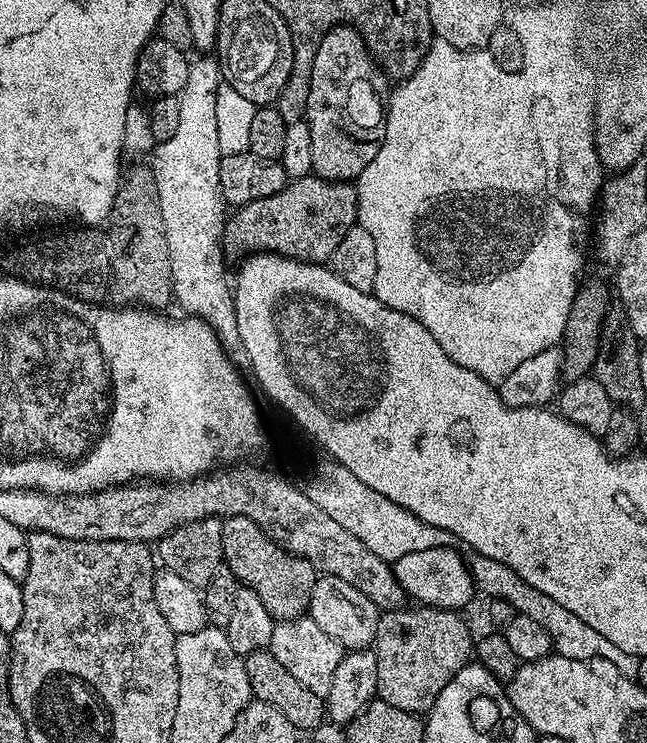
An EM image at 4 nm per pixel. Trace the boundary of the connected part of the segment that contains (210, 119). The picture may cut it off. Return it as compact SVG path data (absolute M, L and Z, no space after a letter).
M215 59L212 60L195 60L191 61L188 69L188 77L186 78L186 86L182 86L179 92L180 105L178 106L179 117L178 126L174 130L174 135L165 140L159 141L155 145L156 149L152 152L152 160L150 159L150 167L154 174L154 182L158 186L158 206L162 206L162 230L166 230L166 246L168 247L168 257L170 258L170 270L172 271L172 294L175 303L184 307L183 311L189 316L196 316L200 320L206 321L219 336L221 344L225 346L239 345L238 338L238 322L236 321L236 311L232 305L232 288L230 280L224 277L224 260L220 254L222 252L222 237L224 235L224 226L226 223L226 205L224 203L224 195L220 189L220 158L221 153L218 144L218 121L215 117L215 100L217 92L222 85L222 69Z

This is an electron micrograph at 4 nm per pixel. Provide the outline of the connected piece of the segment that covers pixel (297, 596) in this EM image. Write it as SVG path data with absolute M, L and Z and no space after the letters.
M229 516L222 526L223 563L243 587L254 590L273 621L296 620L308 611L312 587L318 573L306 558L298 558L274 543L249 516Z

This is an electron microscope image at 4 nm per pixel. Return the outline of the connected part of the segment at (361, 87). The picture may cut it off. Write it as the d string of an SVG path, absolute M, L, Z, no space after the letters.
M337 24L321 36L320 45L314 54L308 83L308 101L304 107L304 116L310 126L310 143L314 158L312 172L315 175L323 180L352 182L362 174L362 170L366 170L366 166L370 166L370 162L374 162L384 141L385 97L389 92L389 77L385 76L384 69L372 59L372 54L368 51L368 40L359 27Z

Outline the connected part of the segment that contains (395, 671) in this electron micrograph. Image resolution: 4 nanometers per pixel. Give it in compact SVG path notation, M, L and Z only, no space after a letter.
M405 606L385 611L381 615L374 641L378 662L376 694L379 699L407 712L426 714L431 710L438 694L442 694L442 689L446 687L446 682L450 682L450 678L454 678L458 670L469 667L474 656L474 635L472 636L467 622L460 615L456 610L431 606Z

